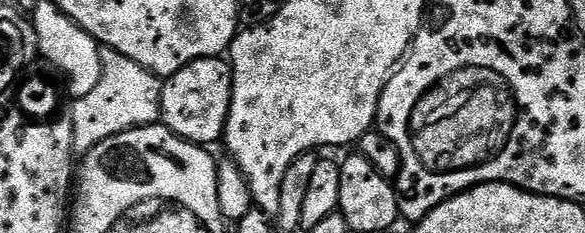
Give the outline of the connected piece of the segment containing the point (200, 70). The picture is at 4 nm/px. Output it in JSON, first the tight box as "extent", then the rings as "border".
{"extent":[161,58,234,145],"border":[[[225,58],[197,59],[169,76],[162,85],[161,122],[181,139],[211,145],[223,138],[232,105],[234,68]]]}

